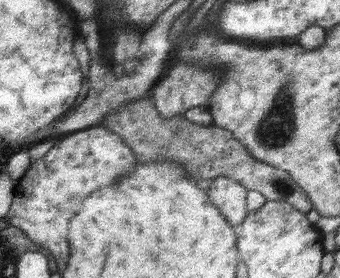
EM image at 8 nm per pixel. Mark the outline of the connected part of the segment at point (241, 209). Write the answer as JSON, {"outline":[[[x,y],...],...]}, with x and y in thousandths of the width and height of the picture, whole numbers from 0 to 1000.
{"outline":[[[632,640],[609,691],[621,734],[644,748],[650,770],[685,817],[697,820],[724,784],[729,770],[724,694],[729,687],[703,662],[703,651],[679,647],[679,640]]]}

